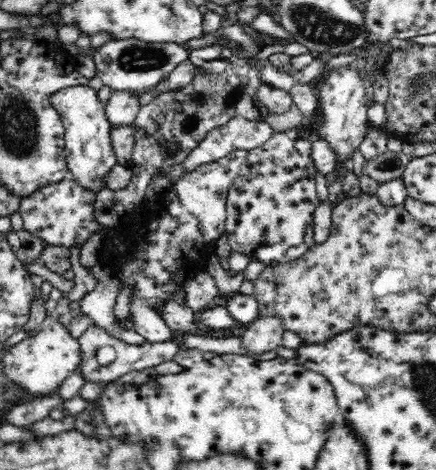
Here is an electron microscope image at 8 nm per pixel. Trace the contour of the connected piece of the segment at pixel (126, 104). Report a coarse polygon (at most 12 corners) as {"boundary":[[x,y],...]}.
{"boundary":[[112,91],[105,105],[111,128],[133,125],[135,93]]}

